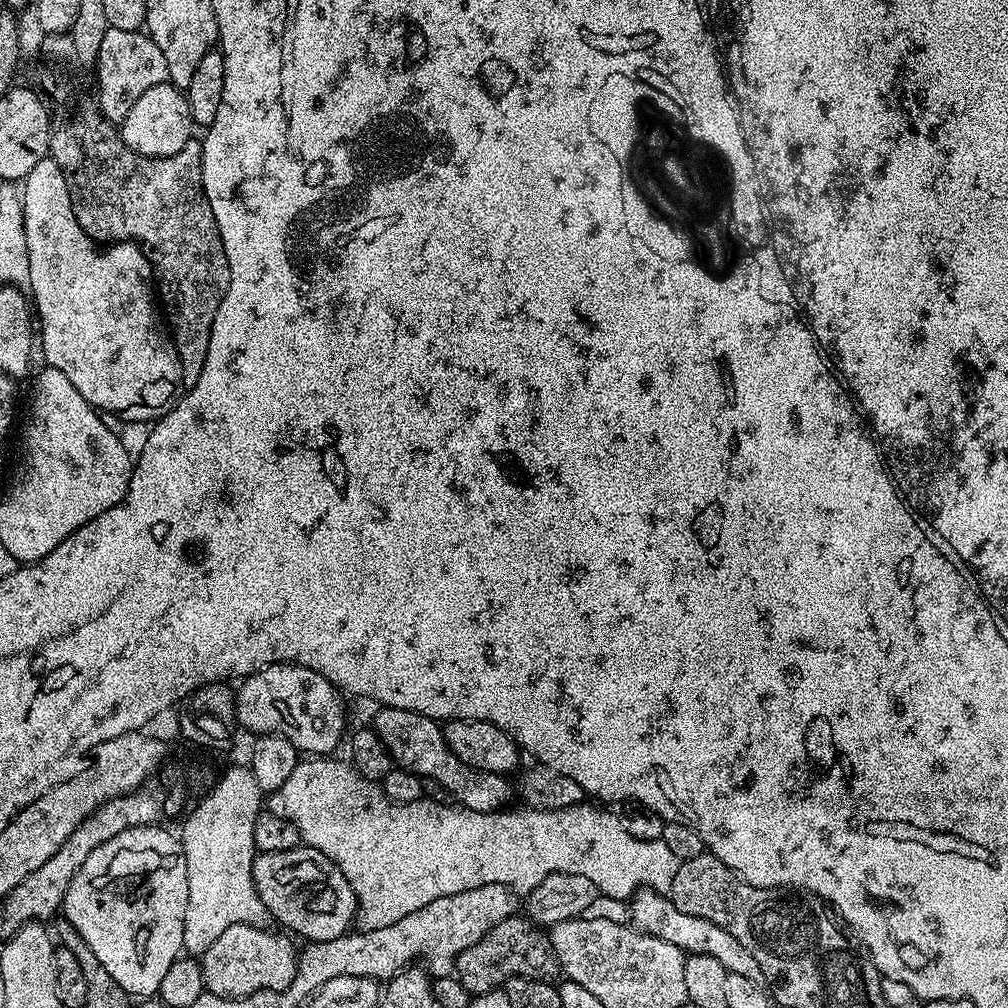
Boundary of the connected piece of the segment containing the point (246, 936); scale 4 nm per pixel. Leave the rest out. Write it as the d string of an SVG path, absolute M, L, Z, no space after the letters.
M235 924L229 926L203 952L199 957L200 969L204 975L205 989L211 995L242 998L258 990L281 992L286 986L290 986L290 982L294 982L298 948L297 945L292 945L293 937L280 930L268 931L267 927L255 928L249 924Z

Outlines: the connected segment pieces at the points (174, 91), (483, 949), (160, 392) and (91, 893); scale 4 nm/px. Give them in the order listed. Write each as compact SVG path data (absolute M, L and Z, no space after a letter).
M171 82L150 86L150 90L146 90L146 94L138 98L138 102L134 102L130 114L126 114L126 118L119 121L118 127L120 136L126 146L130 146L130 150L154 158L178 154L178 150L185 148L193 139L194 131L187 95Z
M517 914L506 918L502 922L498 922L498 926L494 926L494 930L490 930L481 940L474 942L474 946L462 950L462 954L458 954L456 959L454 976L457 980L460 980L462 986L472 996L481 996L483 992L491 992L507 985L508 980L515 976L532 978L537 974L543 973L540 971L547 966L548 960L550 964L550 945L547 935L537 925L533 924L531 920Z
M50 158L38 162L38 166L34 166L34 170L30 170L30 174L24 177L22 195L24 198L26 250L30 254L30 282L28 288L30 289L30 300L34 305L35 315L38 317L38 333L42 338L42 348L45 350L48 359L47 367L62 370L62 374L66 374L66 378L70 378L70 382L74 382L78 394L82 394L82 398L86 398L86 402L90 402L93 408L101 413L109 414L108 412L113 412L114 415L120 416L121 421L146 420L155 422L159 420L180 399L184 383L182 382L182 362L178 358L178 350L174 346L171 335L169 335L162 323L162 316L158 311L158 296L154 291L152 281L152 265L149 264L143 248L131 242L112 242L107 246L101 246L97 241L86 235L82 230L82 226L78 226L76 221L76 215L70 202L70 190L66 186L66 178L62 174L58 162L54 162Z
M164 826L127 828L118 838L110 838L74 874L66 890L62 909L63 919L72 923L72 929L82 934L86 946L94 950L98 962L106 966L110 978L122 986L133 998L152 998L162 986L162 977L175 960L181 959L186 922L187 874L186 858L181 841L171 836Z

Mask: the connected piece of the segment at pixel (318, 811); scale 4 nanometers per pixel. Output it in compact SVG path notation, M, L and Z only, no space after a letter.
M336 758L301 759L294 766L290 778L286 778L286 782L282 782L282 786L278 786L278 790L274 790L267 797L266 808L267 811L278 814L278 818L286 818L286 822L290 822L298 830L301 841L307 847L326 854L326 858L330 858L330 862L334 862L334 866L338 866L338 870L342 870L346 882L350 882L350 890L354 890L356 895L355 923L363 931L382 930L382 926L390 926L394 922L399 922L401 918L406 918L406 914L414 914L414 910L422 910L422 906L434 902L434 898L446 898L450 894L462 894L462 890L474 890L478 886L501 884L511 892L526 894L530 890L534 890L534 886L538 886L538 882L542 882L544 878L550 878L550 874L582 874L582 878L590 878L590 882L594 882L599 895L618 898L625 902L631 901L641 888L652 888L655 892L667 894L670 886L674 886L674 874L678 874L678 866L681 860L674 858L674 853L666 847L666 842L661 839L639 840L634 838L634 834L629 834L622 826L619 815L615 811L607 812L604 809L607 807L597 806L592 802L581 802L562 810L538 810L527 806L519 806L520 808L512 806L499 812L479 812L459 806L447 808L446 805L439 804L436 800L428 800L429 798L421 798L405 804L394 804L384 795L383 787L379 783L361 776L351 763L344 761L343 764L340 760L332 759Z

